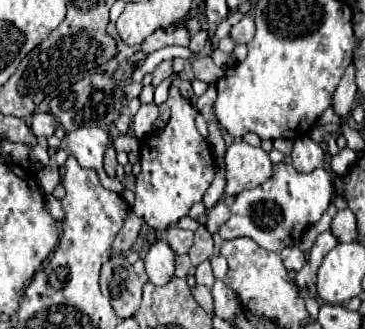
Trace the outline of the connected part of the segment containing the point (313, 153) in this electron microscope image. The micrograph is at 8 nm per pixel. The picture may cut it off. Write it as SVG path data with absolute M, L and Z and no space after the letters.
M300 138L294 142L292 162L298 172L312 172L324 164L324 150L310 138Z

